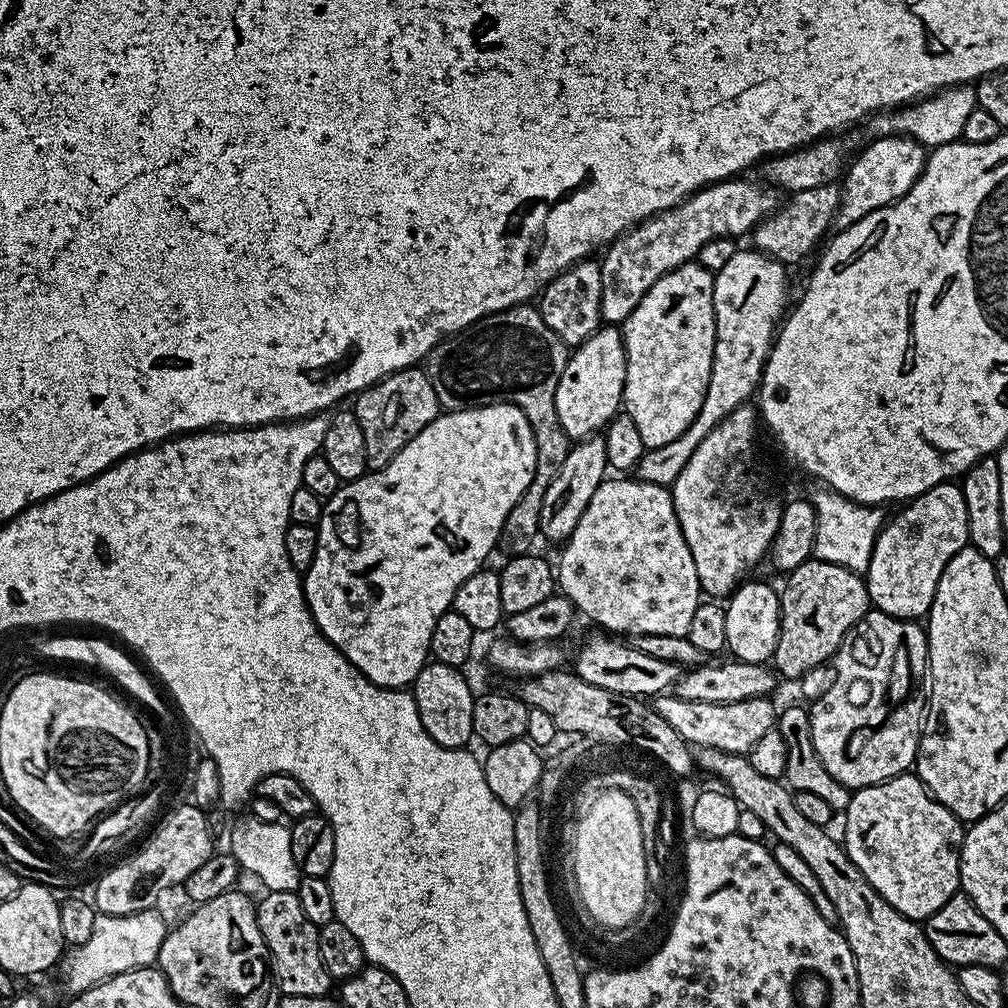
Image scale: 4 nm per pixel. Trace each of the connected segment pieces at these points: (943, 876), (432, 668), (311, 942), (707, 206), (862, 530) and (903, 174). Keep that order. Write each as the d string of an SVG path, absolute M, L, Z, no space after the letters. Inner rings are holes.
M905 774L903 776L895 776L889 780L884 780L881 784L871 784L865 788L855 789L849 795L848 806L842 813L844 819L844 836L842 835L842 843L844 851L848 853L850 859L854 862L854 866L858 866L858 870L862 870L862 874L866 878L866 882L870 882L870 886L874 886L874 890L878 894L882 894L882 898L886 898L886 902L890 902L890 906L894 906L894 910L898 910L906 918L923 922L929 916L934 914L934 910L942 910L942 906L946 906L946 902L954 895L961 891L960 887L960 846L964 842L965 829L962 822L950 810L946 810L946 806L939 804L927 786L920 781L919 776L915 774Z
M429 662L424 665L416 681L410 685L414 702L418 706L418 718L426 726L426 734L447 748L463 748L473 739L474 691L468 685L465 673L459 668Z
M265 891L263 895L260 904L258 900L255 905L256 921L268 947L272 979L276 982L279 995L298 994L301 998L329 995L334 981L326 966L322 966L322 953L318 951L319 926L306 918L302 902L298 902L295 892Z
M748 178L721 180L685 196L684 201L631 228L607 245L602 256L602 306L600 318L605 325L620 326L642 302L646 290L670 270L693 263L702 246L711 240L747 237L764 217L781 207L781 189L767 183L755 184Z
M831 490L820 491L824 492L811 497L812 505L816 507L815 559L846 566L852 572L867 573L870 554L881 528L886 523L886 516L880 513L883 511L879 507L858 504L855 500L848 500Z
M897 135L882 136L873 141L873 144L861 150L860 157L849 166L848 173L847 168L843 173L845 176L840 184L840 205L834 221L837 229L849 228L854 222L866 218L866 214L901 200L922 174L926 159L924 145Z

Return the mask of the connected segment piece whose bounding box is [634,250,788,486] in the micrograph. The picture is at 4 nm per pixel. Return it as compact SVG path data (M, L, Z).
M738 250L722 270L714 273L714 358L710 366L710 382L706 386L706 398L702 398L702 410L686 426L686 430L674 442L666 446L649 448L636 463L635 475L651 484L671 486L682 474L682 466L698 450L702 438L726 418L735 408L745 407L760 387L764 364L772 351L778 325L785 315L784 303L788 300L788 276L785 265L779 264L765 252Z

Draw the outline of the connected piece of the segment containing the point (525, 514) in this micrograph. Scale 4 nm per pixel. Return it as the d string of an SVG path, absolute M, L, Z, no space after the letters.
M531 303L519 304L513 308L507 308L505 312L495 312L489 316L484 316L482 319L473 324L470 330L463 332L457 332L455 336L448 337L447 340L443 340L441 344L436 344L432 348L431 352L426 357L426 371L430 382L434 386L434 394L438 394L438 402L441 409L457 412L463 408L475 408L481 404L499 404L507 401L507 403L518 406L526 414L526 418L530 422L532 427L532 433L534 434L534 442L536 443L536 469L534 470L534 478L530 482L530 486L526 490L526 494L522 494L520 501L514 506L514 510L510 510L510 514L506 514L506 522L502 526L500 531L499 547L505 548L508 551L509 557L523 556L533 551L532 543L538 540L540 536L540 519L542 518L542 498L546 498L546 486L550 486L550 482L554 482L554 478L558 474L558 470L562 467L562 462L566 462L566 454L570 447L570 441L568 435L562 430L562 424L558 422L558 416L554 410L554 390L558 390L558 378L562 378L562 370L566 370L566 362L570 355L569 345L562 342L562 338L558 338L558 334L554 334L554 330L550 330L550 326L546 326L546 322L542 322L542 314L539 307L533 306Z

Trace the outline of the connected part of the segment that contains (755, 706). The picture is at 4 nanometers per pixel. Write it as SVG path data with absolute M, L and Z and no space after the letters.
M661 694L655 697L654 711L666 722L670 722L670 726L674 726L674 730L678 730L678 734L682 734L682 738L688 741L689 745L695 746L697 749L713 748L714 750L722 750L723 752L742 756L751 752L753 746L767 732L775 729L778 708L777 705L772 705L772 702L766 696L750 698L742 702L726 702L725 704L722 702L686 702L675 696L675 694Z

